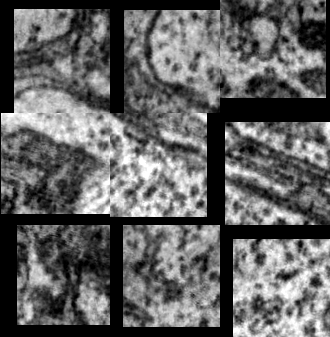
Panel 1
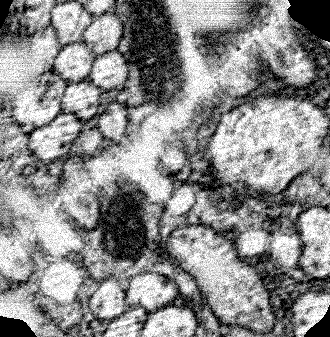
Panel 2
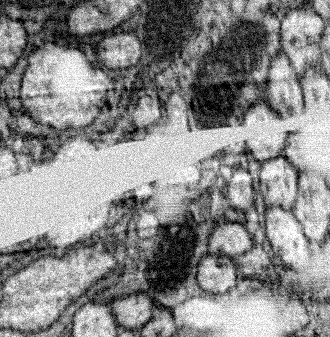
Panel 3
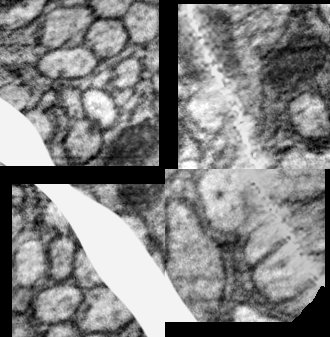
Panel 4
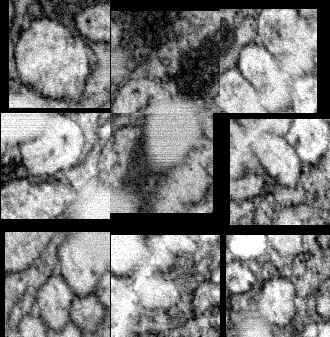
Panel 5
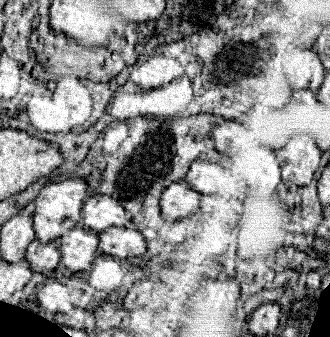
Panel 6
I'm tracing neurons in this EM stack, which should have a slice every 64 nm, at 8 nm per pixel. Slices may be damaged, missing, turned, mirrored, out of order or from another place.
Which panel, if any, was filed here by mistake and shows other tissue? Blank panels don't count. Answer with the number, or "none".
1

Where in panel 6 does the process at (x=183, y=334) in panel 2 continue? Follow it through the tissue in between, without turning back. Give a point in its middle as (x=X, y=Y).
(x=59, y=207)

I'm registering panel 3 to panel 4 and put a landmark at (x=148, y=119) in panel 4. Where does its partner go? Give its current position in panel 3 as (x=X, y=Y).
(x=191, y=202)

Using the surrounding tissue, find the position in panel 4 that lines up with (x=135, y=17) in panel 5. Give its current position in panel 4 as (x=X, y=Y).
(x=306, y=74)

